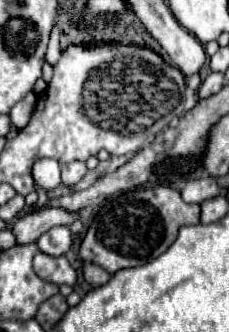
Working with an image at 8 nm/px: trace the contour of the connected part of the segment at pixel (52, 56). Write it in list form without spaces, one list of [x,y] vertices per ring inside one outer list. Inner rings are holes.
[[[53,27],[51,31],[51,39],[49,39],[49,47],[47,47],[47,63],[53,67],[61,57],[61,47],[59,47],[59,29]]]

